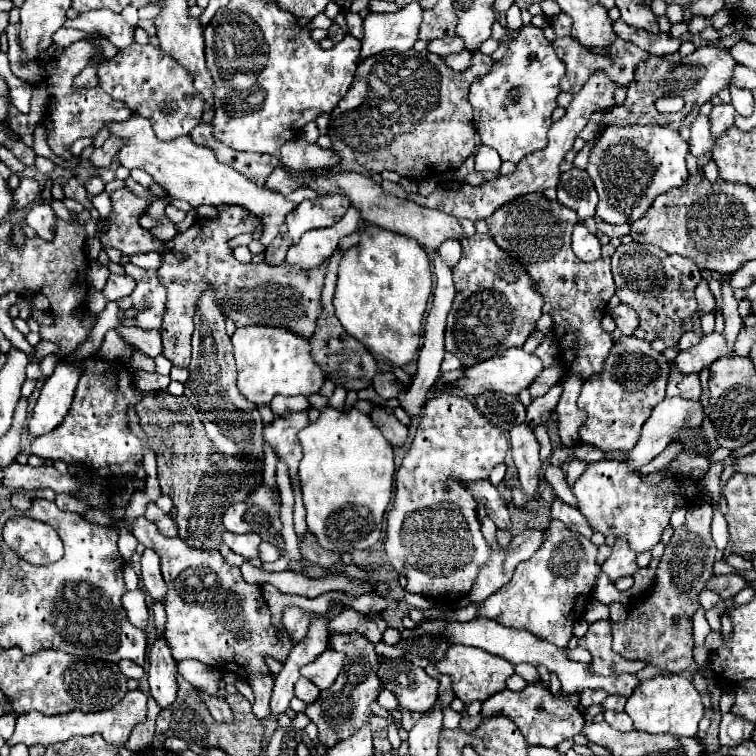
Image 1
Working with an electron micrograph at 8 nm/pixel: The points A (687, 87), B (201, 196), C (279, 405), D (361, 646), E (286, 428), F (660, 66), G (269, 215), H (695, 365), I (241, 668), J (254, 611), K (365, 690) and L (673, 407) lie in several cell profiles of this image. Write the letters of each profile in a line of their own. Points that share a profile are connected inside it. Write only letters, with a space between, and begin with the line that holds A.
A F
B G
C
D K
E
H
I J
L

